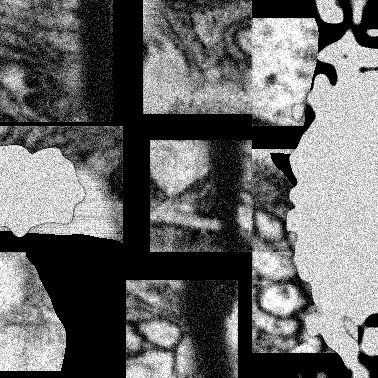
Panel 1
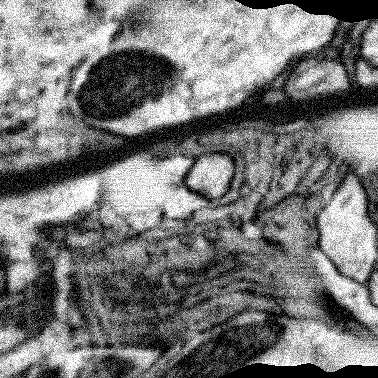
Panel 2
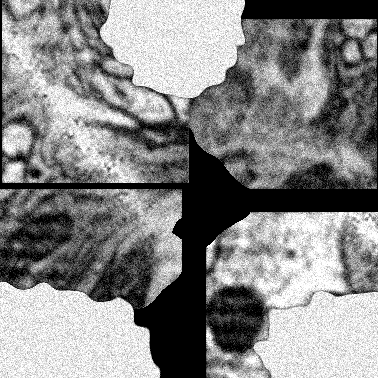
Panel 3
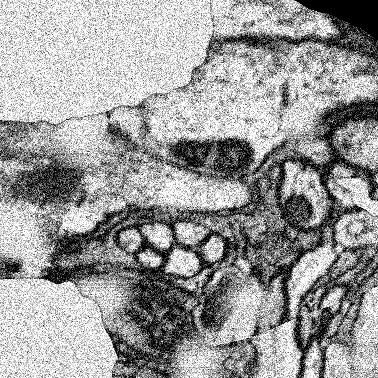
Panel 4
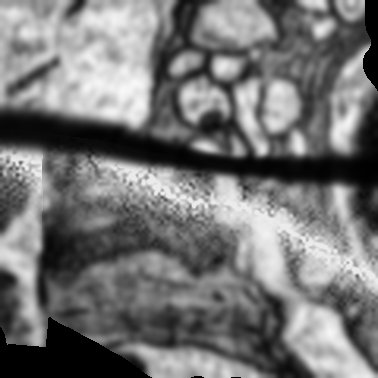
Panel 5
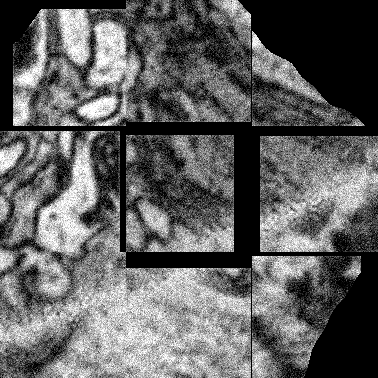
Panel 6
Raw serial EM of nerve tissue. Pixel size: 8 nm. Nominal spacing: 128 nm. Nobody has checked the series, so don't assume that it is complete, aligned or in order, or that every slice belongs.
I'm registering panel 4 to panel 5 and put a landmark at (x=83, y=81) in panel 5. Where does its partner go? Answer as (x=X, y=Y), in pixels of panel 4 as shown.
(x=202, y=101)

